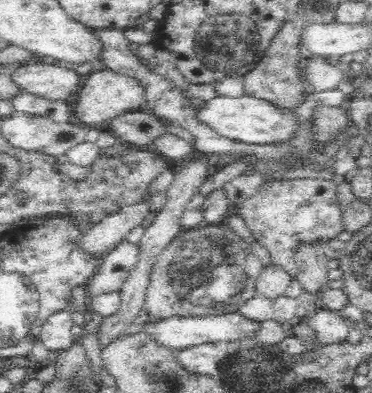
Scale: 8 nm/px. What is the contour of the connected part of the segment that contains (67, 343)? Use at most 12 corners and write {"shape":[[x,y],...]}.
{"shape":[[71,312],[52,313],[42,325],[39,341],[53,354],[69,349]]}

